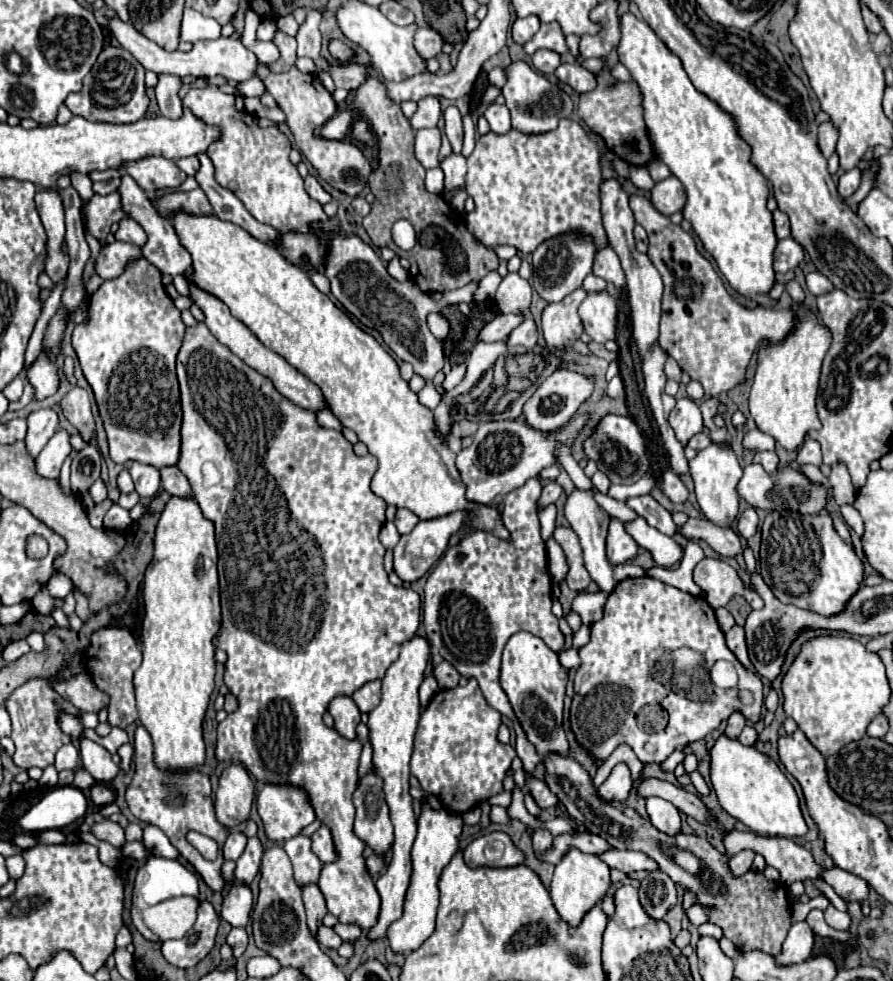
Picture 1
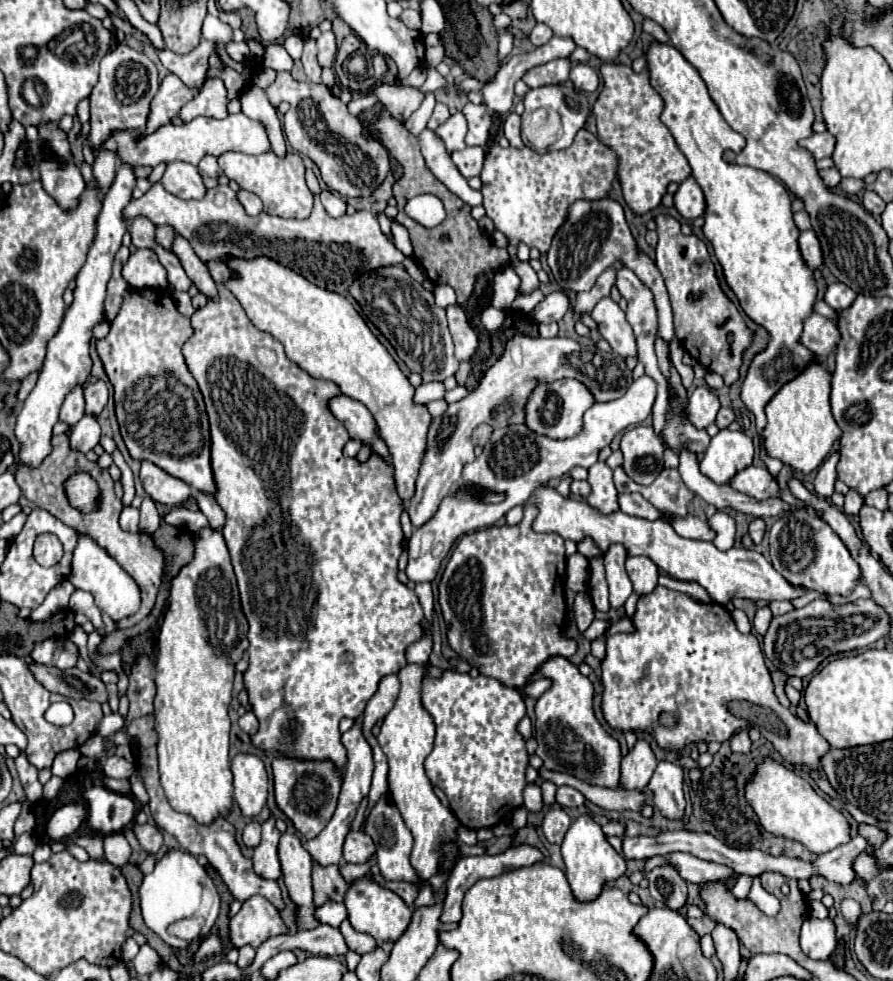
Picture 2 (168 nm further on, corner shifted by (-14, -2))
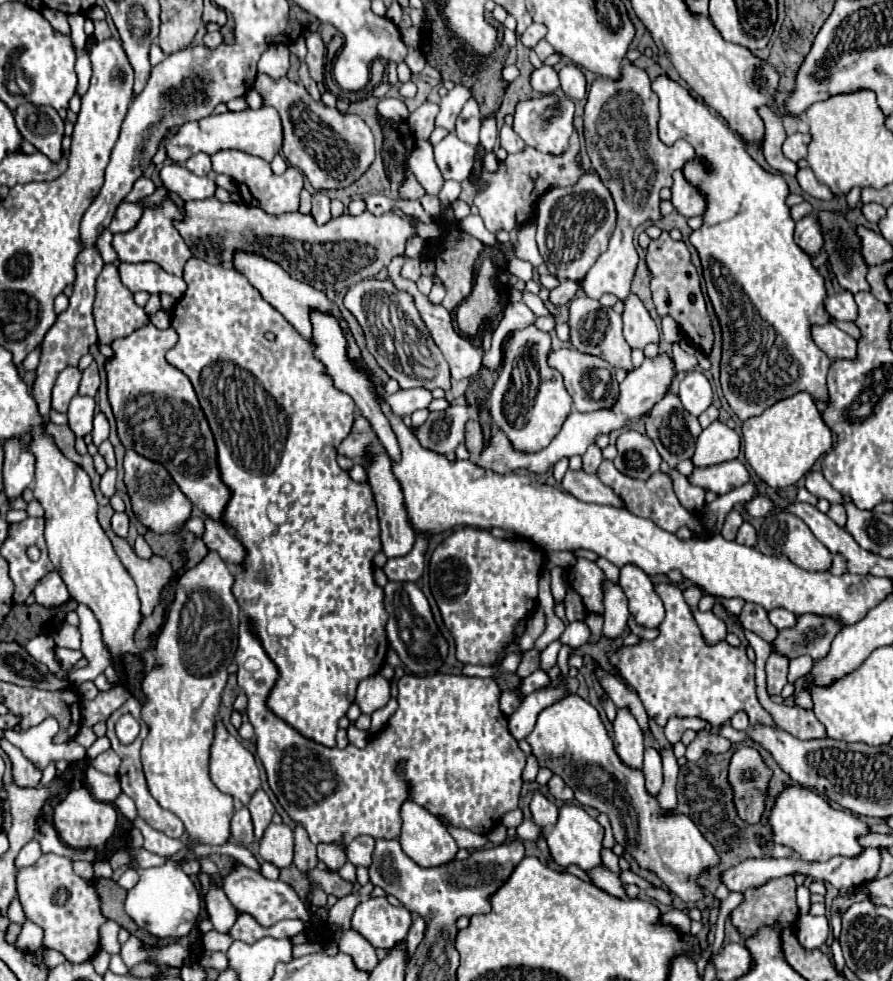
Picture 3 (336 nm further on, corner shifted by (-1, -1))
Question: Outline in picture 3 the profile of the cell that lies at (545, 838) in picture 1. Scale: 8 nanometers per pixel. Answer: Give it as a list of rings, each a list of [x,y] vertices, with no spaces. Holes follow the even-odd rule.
[[[534,792],[534,798],[530,802],[530,810],[532,810],[532,816],[534,816],[534,822],[538,826],[542,826],[544,830],[550,830],[554,824],[556,824],[556,818],[558,818],[558,808],[552,800],[548,800],[542,792]]]

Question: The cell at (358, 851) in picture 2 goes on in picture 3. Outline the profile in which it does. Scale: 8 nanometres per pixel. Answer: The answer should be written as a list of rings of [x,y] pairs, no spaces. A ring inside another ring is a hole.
[[[358,836],[354,838],[348,848],[346,848],[346,856],[354,866],[370,866],[372,860],[372,852],[374,852],[374,844],[376,840],[372,836]]]

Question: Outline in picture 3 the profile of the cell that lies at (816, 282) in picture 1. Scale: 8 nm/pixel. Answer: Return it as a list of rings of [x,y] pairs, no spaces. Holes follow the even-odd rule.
[[[840,292],[840,294],[830,294],[826,298],[826,310],[834,320],[844,320],[844,322],[854,322],[858,318],[858,306],[854,302],[854,296],[850,292]]]

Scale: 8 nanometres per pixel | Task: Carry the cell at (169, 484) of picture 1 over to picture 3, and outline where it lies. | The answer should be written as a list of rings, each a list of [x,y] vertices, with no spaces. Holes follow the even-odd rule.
[[[204,518],[206,524],[206,532],[202,536],[202,540],[206,542],[206,546],[214,552],[218,552],[218,556],[232,568],[242,566],[242,562],[246,560],[246,548],[242,546],[242,542],[220,522],[214,522],[210,518]]]

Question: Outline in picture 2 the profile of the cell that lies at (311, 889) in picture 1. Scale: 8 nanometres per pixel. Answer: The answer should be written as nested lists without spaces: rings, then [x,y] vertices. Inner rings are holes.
[[[313,865],[313,893],[315,893],[315,905],[321,907],[327,901],[343,901],[343,895],[347,891],[347,883],[343,875],[339,873],[339,865],[319,867]]]

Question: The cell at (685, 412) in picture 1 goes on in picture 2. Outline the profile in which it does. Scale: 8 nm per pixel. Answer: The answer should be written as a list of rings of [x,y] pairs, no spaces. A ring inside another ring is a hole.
[[[697,387],[689,395],[687,417],[697,429],[707,429],[711,423],[715,423],[717,411],[719,411],[719,399],[715,391],[711,391],[709,387]]]

